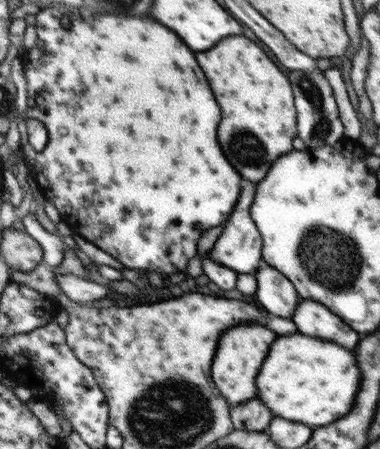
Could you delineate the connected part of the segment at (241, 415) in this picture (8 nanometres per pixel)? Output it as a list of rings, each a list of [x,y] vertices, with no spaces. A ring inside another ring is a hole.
[[[258,397],[248,403],[240,403],[229,416],[234,430],[254,431],[267,431],[273,418],[272,411]]]

